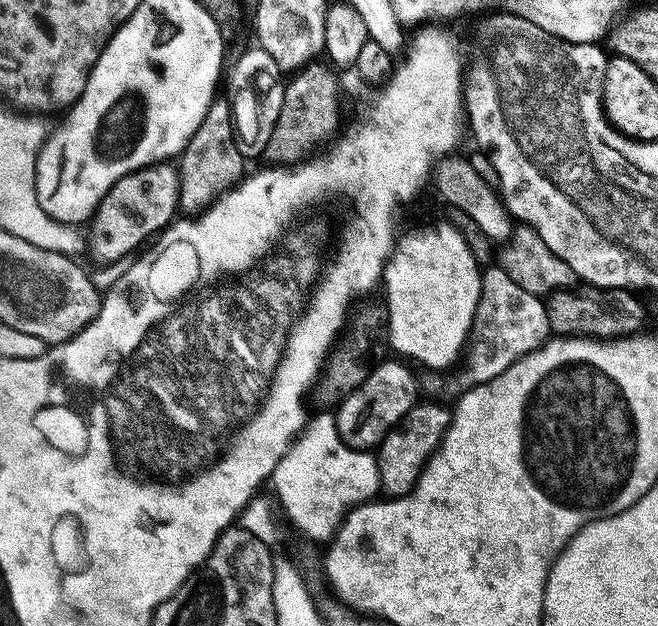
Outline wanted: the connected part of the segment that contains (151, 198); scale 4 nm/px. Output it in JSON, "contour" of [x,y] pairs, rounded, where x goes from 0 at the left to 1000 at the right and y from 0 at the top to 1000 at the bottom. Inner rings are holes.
{"contour":[[[261,259],[225,262],[207,275],[187,281],[161,310],[161,316],[146,331],[146,343],[137,353],[140,366],[134,371],[134,396],[152,422],[176,422],[187,409],[195,409],[217,383],[229,380],[236,371],[257,363],[255,350],[269,343],[274,323],[274,276]]]}

